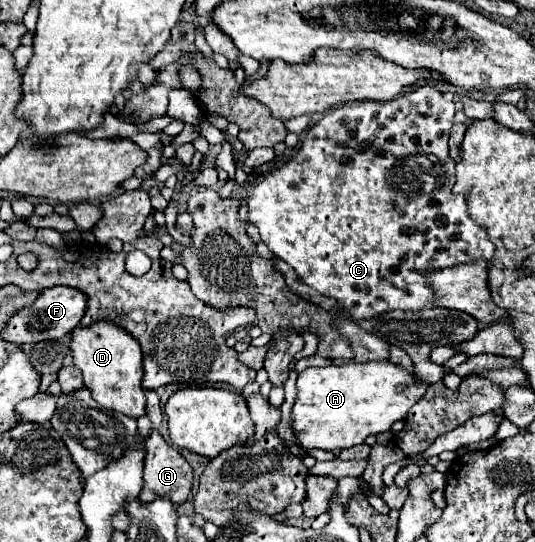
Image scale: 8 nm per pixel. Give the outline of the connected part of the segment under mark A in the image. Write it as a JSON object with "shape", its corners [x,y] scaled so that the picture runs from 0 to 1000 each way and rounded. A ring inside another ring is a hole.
{"shape":[[[652,666],[645,673],[578,677],[566,688],[559,688],[555,699],[555,736],[544,762],[551,806],[566,825],[604,832],[637,832],[660,821],[675,821],[690,803],[727,795],[735,780],[753,777],[764,755],[791,732],[794,714],[798,707],[776,699],[772,688],[757,685],[750,673],[738,673],[731,666],[690,666],[690,670]]]}

